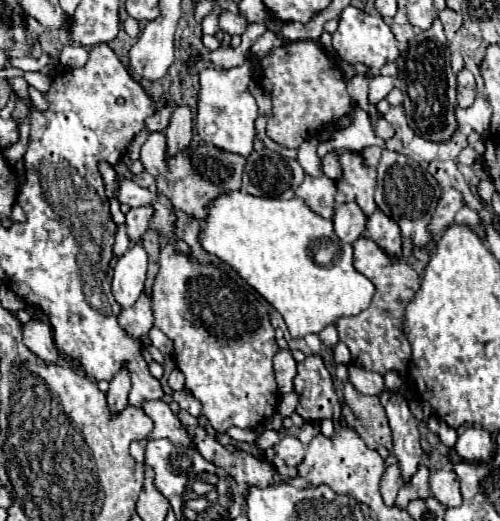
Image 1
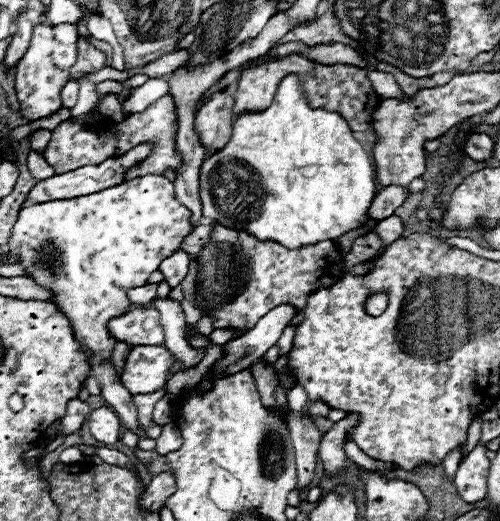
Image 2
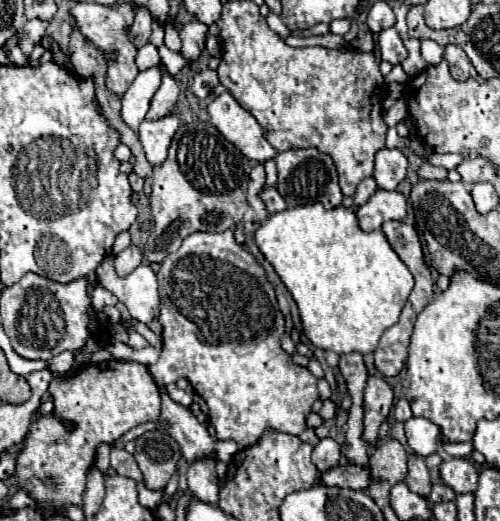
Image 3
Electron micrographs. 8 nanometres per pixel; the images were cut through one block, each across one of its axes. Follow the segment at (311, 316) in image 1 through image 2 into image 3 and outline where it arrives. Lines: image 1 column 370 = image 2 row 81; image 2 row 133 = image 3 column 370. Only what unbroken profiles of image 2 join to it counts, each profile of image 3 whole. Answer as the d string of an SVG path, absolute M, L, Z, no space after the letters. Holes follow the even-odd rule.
M320 202L286 208L260 222L254 232L254 242L294 296L302 320L302 332L322 350L334 350L336 354L370 354L378 346L384 330L398 322L400 310L414 288L410 270L390 248L386 236L380 230L362 232L352 208L338 206L326 210Z

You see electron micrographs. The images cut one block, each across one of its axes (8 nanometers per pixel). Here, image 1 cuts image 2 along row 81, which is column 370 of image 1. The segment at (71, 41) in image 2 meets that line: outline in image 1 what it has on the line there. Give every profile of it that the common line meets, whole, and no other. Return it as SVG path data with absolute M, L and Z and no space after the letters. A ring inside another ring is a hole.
M346 6L340 14L340 22L336 32L332 34L332 46L338 52L342 60L348 64L364 64L372 72L378 72L384 64L394 62L398 58L398 48L396 48L396 38L388 24L380 16L368 16L366 12Z

